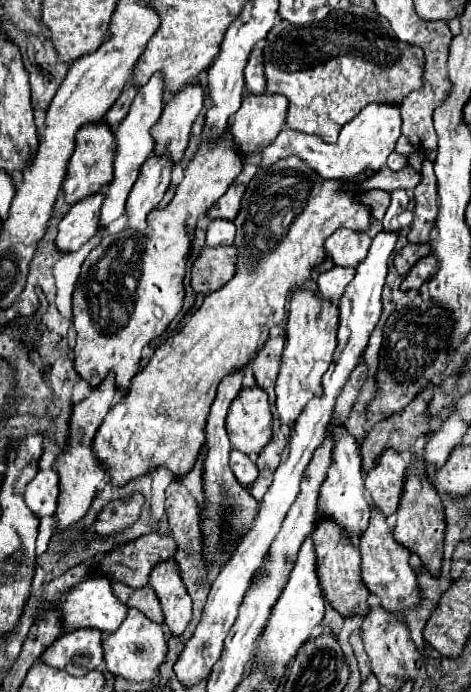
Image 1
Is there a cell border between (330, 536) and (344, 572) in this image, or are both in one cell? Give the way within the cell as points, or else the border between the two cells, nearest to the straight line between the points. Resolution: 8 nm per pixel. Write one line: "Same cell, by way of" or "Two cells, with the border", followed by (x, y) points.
Same cell, by way of (340, 575)

